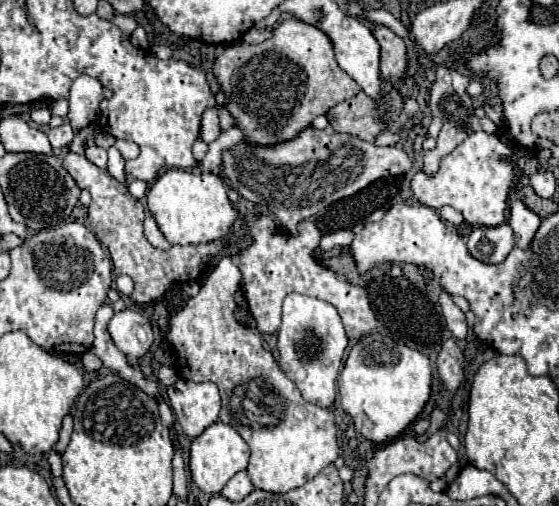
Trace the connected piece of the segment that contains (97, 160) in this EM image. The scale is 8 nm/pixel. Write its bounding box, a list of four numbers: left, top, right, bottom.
[86,145,106,169]

